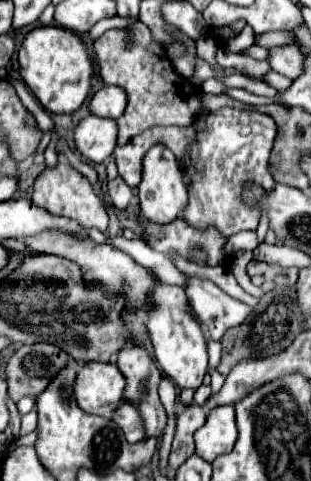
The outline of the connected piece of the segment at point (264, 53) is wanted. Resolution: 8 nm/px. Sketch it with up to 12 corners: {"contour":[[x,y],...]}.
{"contour":[[257,44],[240,54],[258,60],[267,60],[269,50]]}

